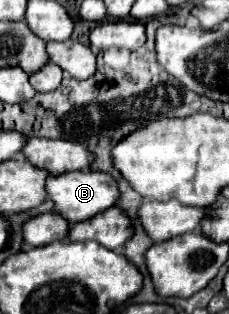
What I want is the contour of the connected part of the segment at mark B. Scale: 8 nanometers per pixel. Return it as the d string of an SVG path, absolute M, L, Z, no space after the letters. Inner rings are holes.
M78 170L78 172L64 172L60 176L50 176L46 182L46 192L48 198L54 202L54 210L64 216L70 224L90 220L92 216L106 212L108 208L116 206L120 198L120 190L114 182L104 182L102 172L92 172L92 170Z

